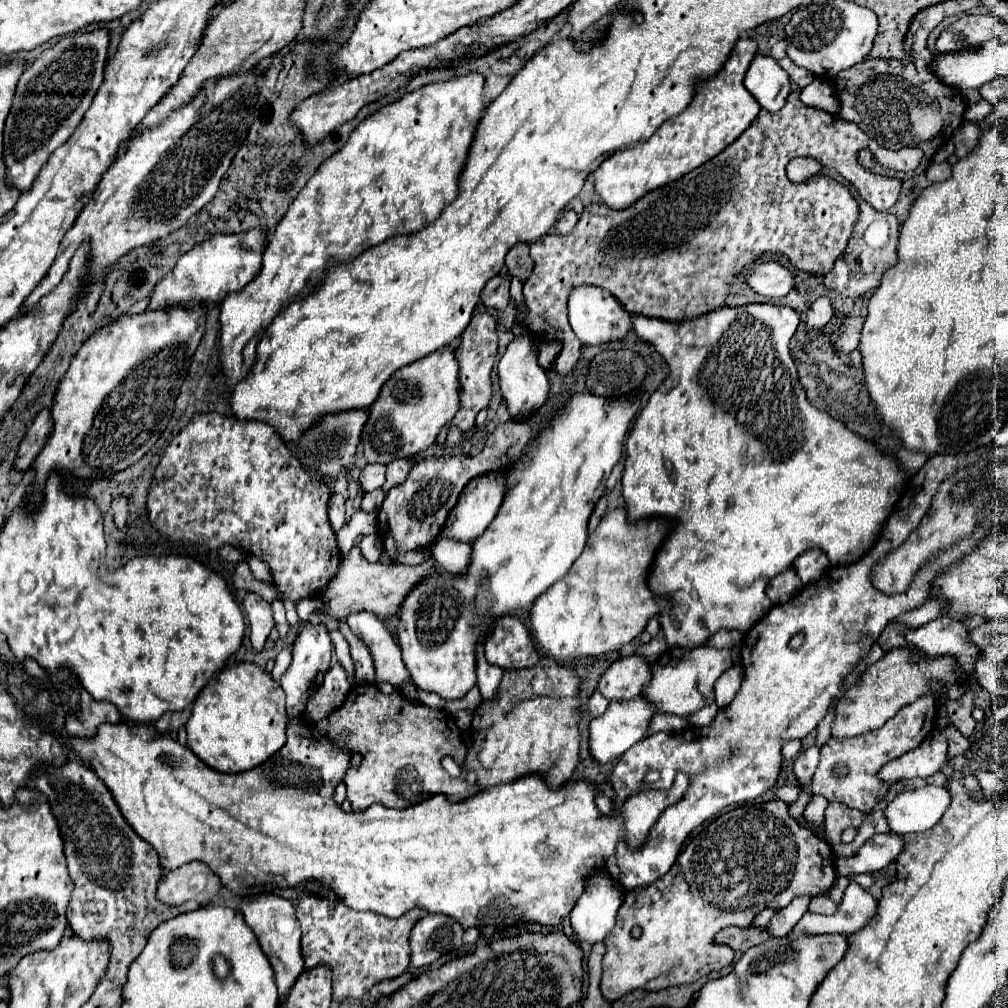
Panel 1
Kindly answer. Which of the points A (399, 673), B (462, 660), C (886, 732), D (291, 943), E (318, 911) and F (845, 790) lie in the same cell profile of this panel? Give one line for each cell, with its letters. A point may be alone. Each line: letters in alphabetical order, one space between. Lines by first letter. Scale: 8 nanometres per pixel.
A
B
C F
D
E

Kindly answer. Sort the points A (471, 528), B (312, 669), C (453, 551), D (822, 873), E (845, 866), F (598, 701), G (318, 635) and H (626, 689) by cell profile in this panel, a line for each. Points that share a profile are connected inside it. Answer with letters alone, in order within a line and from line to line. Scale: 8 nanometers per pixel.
A
B G
C
D
E
F
H

